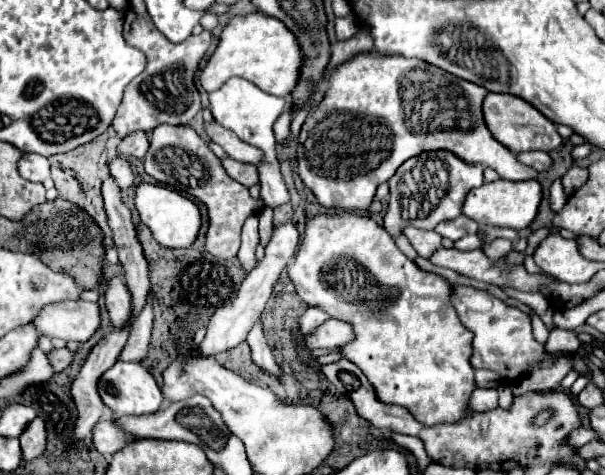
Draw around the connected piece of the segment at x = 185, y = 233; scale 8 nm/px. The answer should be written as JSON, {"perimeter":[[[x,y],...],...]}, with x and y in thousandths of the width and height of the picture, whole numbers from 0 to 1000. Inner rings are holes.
{"perimeter":[[[235,383],[231,392],[225,392],[221,429],[231,451],[231,467],[238,476],[245,476],[245,484],[251,488],[251,501],[261,514],[268,514],[274,522],[311,522],[321,509],[321,501],[331,484],[331,446],[327,446],[327,434],[317,421],[311,421],[307,413],[294,408],[291,400],[284,400],[278,392]]]}

